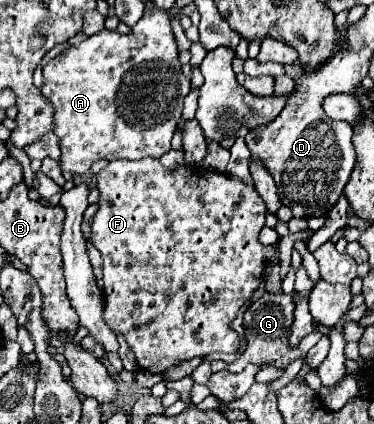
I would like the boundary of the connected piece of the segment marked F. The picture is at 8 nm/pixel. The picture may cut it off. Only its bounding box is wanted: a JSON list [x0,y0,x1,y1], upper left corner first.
[90,159,278,373]

